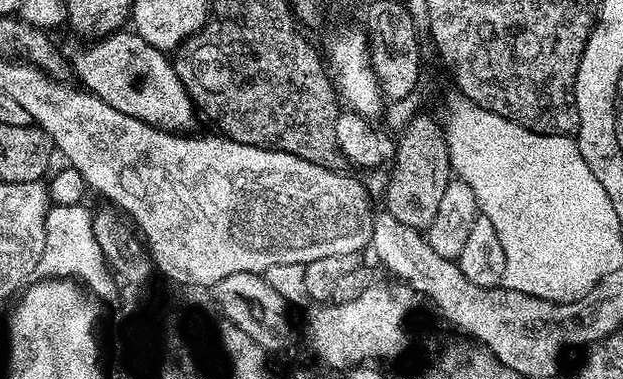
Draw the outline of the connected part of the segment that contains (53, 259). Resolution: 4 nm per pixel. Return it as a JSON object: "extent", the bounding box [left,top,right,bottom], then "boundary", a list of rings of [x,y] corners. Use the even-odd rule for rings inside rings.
{"extent":[37,203,123,299],"boundary":[[[81,203],[71,205],[50,206],[45,222],[47,237],[44,239],[43,257],[37,266],[38,272],[48,278],[72,278],[88,284],[90,294],[103,299],[108,292],[115,297],[123,291],[121,279],[117,272],[111,270],[103,257],[103,249],[99,249],[99,241],[95,241],[95,229],[93,228],[93,216],[90,208],[85,208]],[[81,271],[85,276],[81,279]],[[94,281],[106,281],[105,288],[100,287]]]}

